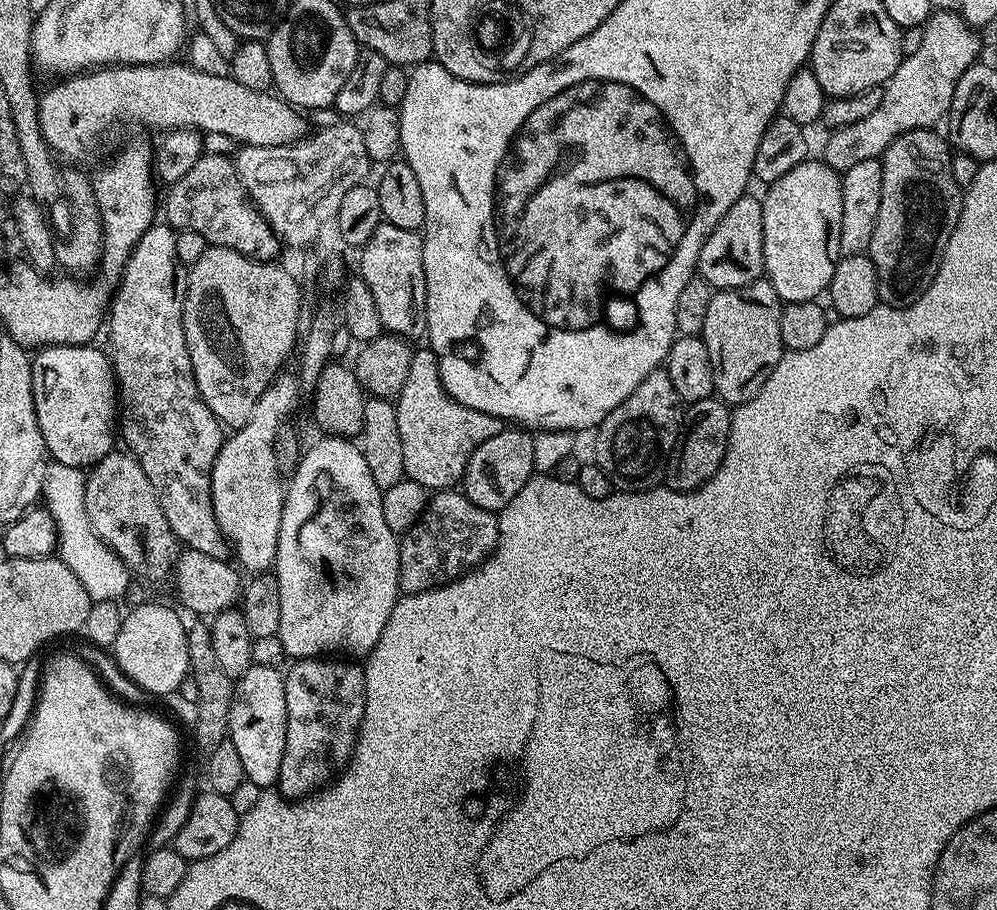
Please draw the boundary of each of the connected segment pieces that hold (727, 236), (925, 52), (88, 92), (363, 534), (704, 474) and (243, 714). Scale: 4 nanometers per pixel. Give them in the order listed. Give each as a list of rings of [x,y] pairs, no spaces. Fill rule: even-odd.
[[[745,194],[722,214],[718,226],[705,238],[700,251],[699,275],[713,289],[737,288],[761,279],[764,271],[764,231],[762,230],[762,210],[764,205],[759,195]]]
[[[933,11],[923,27],[922,46],[914,54],[905,56],[900,61],[898,70],[894,70],[894,74],[888,79],[887,84],[883,85],[882,102],[878,107],[865,120],[827,133],[828,141],[824,144],[822,159],[834,171],[843,174],[846,170],[850,170],[850,166],[855,166],[857,162],[866,162],[883,157],[884,152],[890,146],[890,142],[894,142],[894,138],[898,138],[904,132],[919,128],[935,129],[936,123],[940,119],[943,121],[949,115],[958,80],[962,78],[962,74],[966,73],[968,67],[977,63],[979,56],[976,55],[980,52],[980,40],[976,37],[978,32],[975,27],[963,19],[959,11]]]
[[[117,64],[106,68],[73,74],[56,82],[53,88],[43,90],[39,97],[40,122],[44,137],[53,153],[62,155],[68,162],[80,162],[92,152],[92,147],[107,132],[112,132],[125,120],[128,124],[141,124],[144,128],[195,128],[201,134],[225,136],[237,145],[282,146],[302,140],[309,135],[310,127],[304,121],[305,113],[271,91],[259,92],[242,86],[231,74],[215,76],[188,64]]]
[[[325,435],[322,439],[303,449],[297,468],[287,481],[278,530],[274,563],[282,601],[278,635],[285,657],[293,661],[325,654],[367,657],[378,638],[382,638],[382,630],[386,630],[386,622],[390,622],[390,614],[402,595],[398,582],[400,542],[398,533],[386,526],[382,515],[383,491],[375,485],[366,458],[351,439],[342,435]]]
[[[719,398],[699,400],[687,405],[686,431],[666,461],[662,472],[663,483],[676,492],[693,492],[700,488],[716,473],[718,466],[722,466],[731,425],[732,408]]]
[[[253,664],[235,681],[230,706],[228,735],[234,750],[238,750],[238,759],[242,762],[244,779],[254,782],[260,789],[268,790],[279,781],[282,770],[282,758],[286,750],[286,690],[284,689],[285,673],[280,668],[258,666]]]

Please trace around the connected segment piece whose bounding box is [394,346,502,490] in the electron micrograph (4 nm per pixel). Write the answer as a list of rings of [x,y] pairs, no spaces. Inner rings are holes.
[[[423,347],[413,351],[410,374],[406,374],[406,382],[394,400],[404,475],[429,490],[452,490],[463,481],[470,454],[474,454],[486,438],[494,438],[494,434],[502,431],[502,422],[497,416],[470,410],[470,406],[462,406],[462,402],[454,399],[442,386],[431,347]]]

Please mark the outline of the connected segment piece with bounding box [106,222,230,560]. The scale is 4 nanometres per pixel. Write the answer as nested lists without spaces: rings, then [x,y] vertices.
[[[167,222],[153,223],[152,227],[138,238],[138,242],[128,253],[128,261],[124,263],[124,271],[120,273],[120,282],[115,285],[114,295],[110,301],[110,315],[106,320],[106,332],[108,328],[108,340],[112,343],[110,359],[112,372],[116,375],[116,387],[118,389],[118,432],[124,436],[123,447],[131,452],[132,456],[146,470],[146,478],[150,478],[150,486],[154,486],[154,494],[158,498],[158,506],[162,506],[162,514],[166,514],[166,522],[170,522],[170,530],[176,535],[177,541],[185,549],[193,548],[202,554],[210,554],[210,558],[225,559],[229,555],[230,545],[224,539],[222,530],[214,518],[214,506],[212,505],[212,467],[214,458],[218,458],[218,450],[224,445],[226,439],[225,429],[220,420],[202,402],[202,394],[198,394],[198,386],[194,382],[194,370],[190,366],[190,350],[186,350],[186,330],[184,329],[184,295],[188,289],[188,268],[178,258],[178,242],[176,241],[177,229]]]

